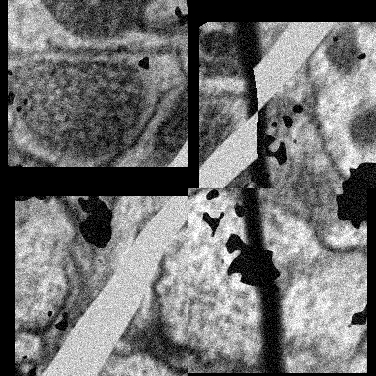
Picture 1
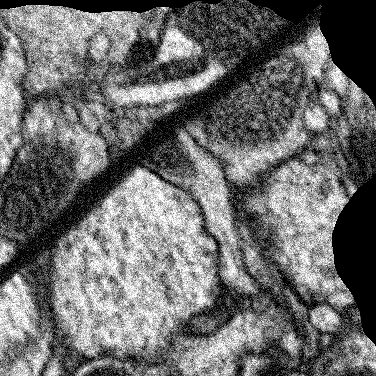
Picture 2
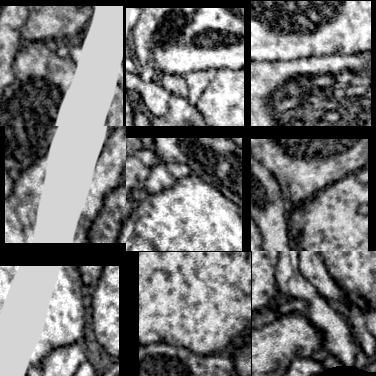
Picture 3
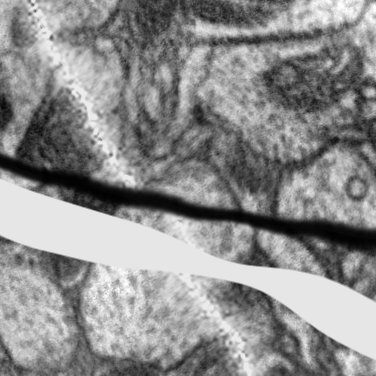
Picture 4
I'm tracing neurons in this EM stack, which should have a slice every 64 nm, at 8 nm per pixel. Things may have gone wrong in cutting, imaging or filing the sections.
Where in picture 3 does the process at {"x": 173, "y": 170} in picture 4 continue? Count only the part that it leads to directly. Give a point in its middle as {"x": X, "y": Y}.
{"x": 161, "y": 180}

